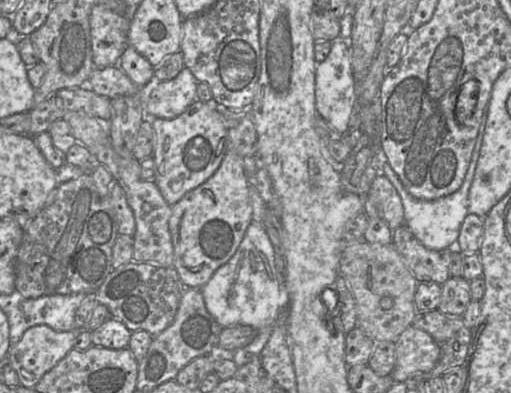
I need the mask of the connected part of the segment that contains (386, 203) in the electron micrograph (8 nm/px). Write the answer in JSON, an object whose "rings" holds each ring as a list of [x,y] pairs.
{"rings":[[[378,174],[373,180],[368,196],[375,198],[382,208],[382,219],[391,230],[405,225],[404,207],[400,195],[389,179]]]}

